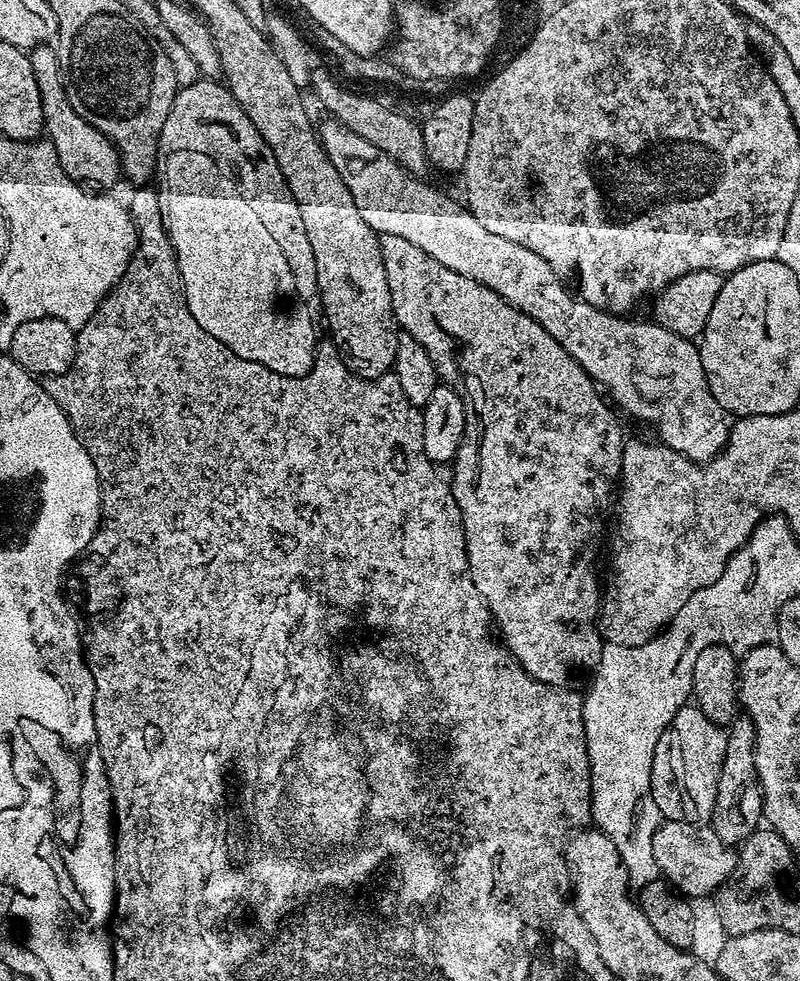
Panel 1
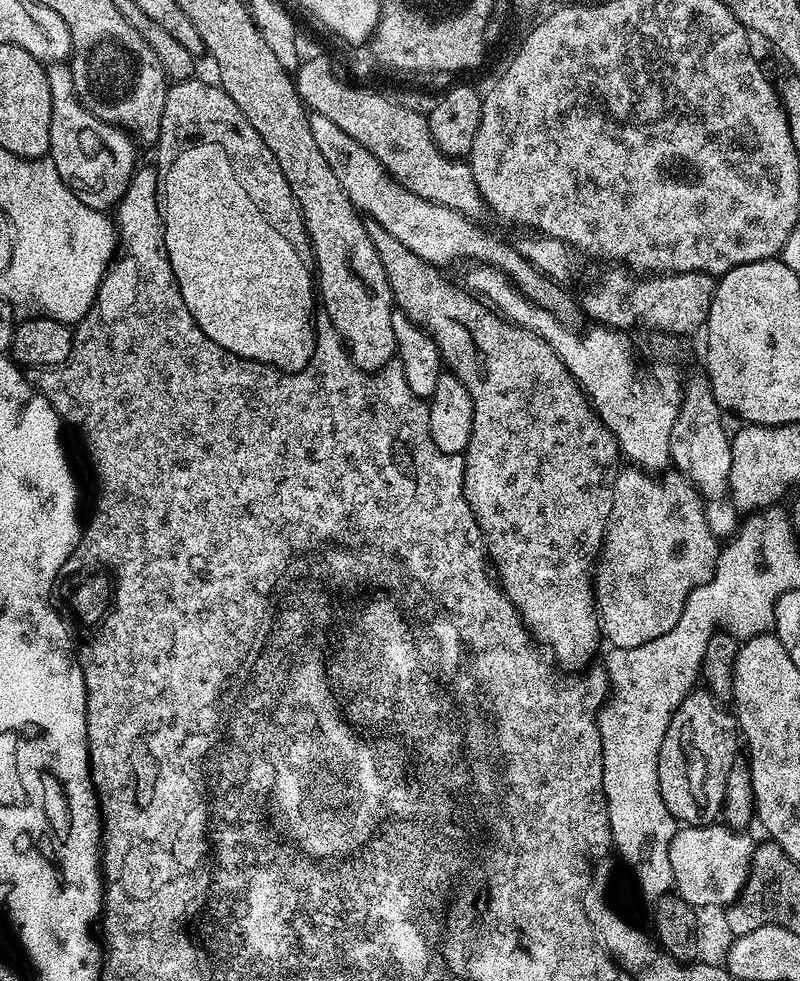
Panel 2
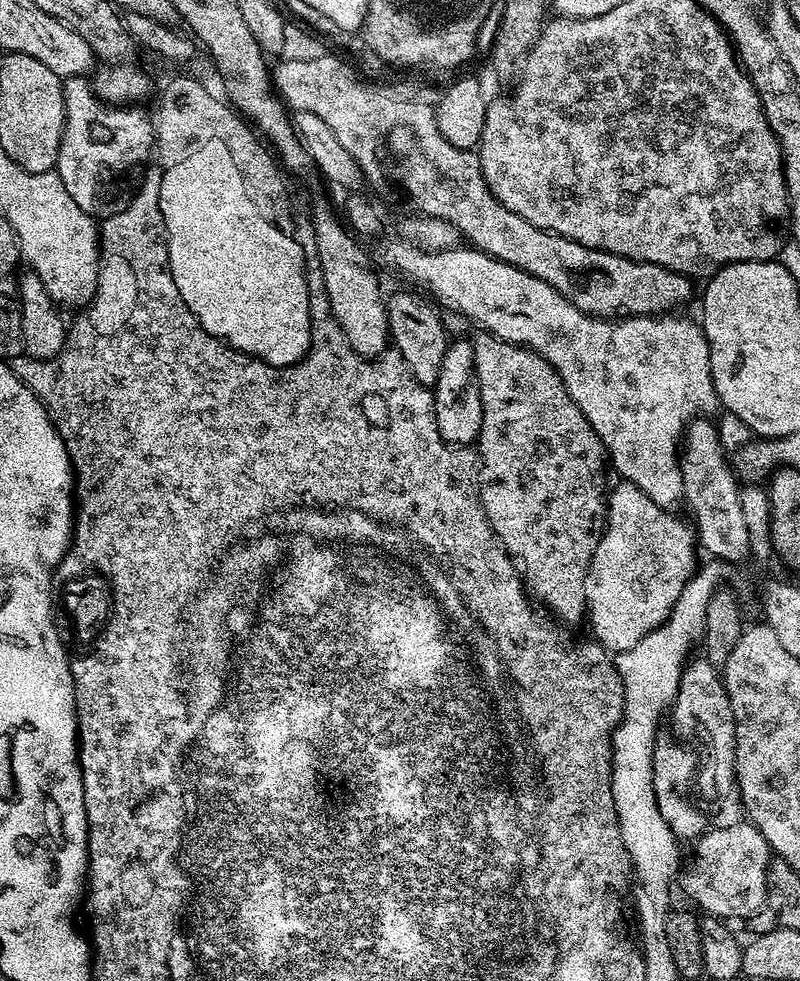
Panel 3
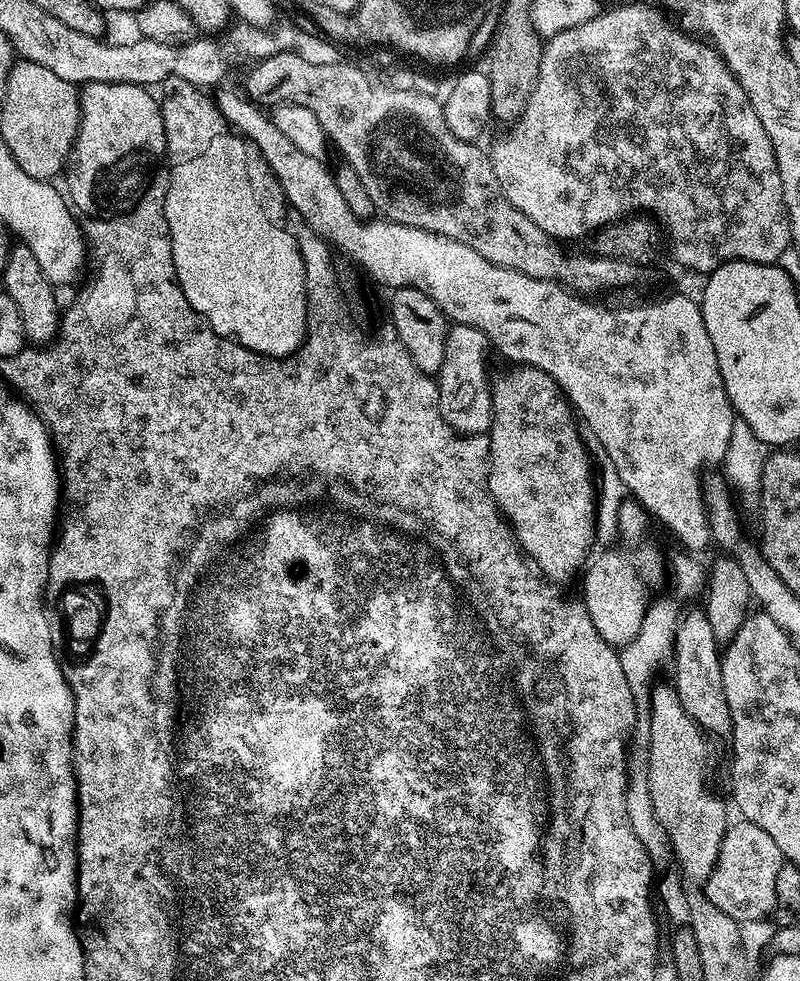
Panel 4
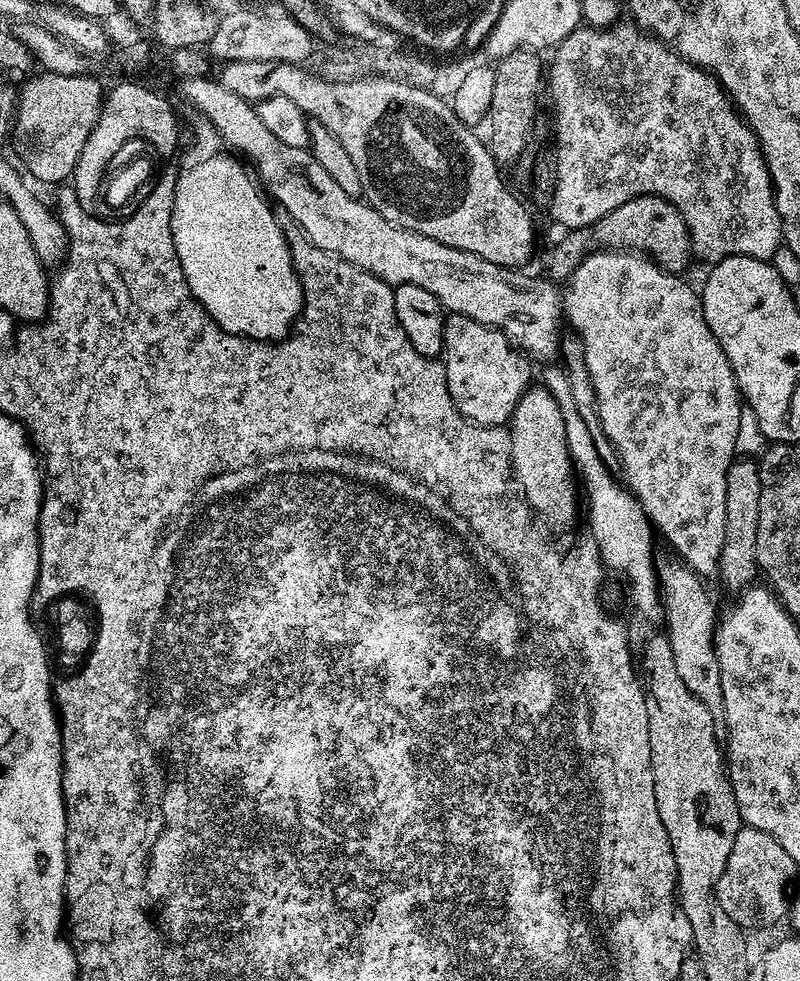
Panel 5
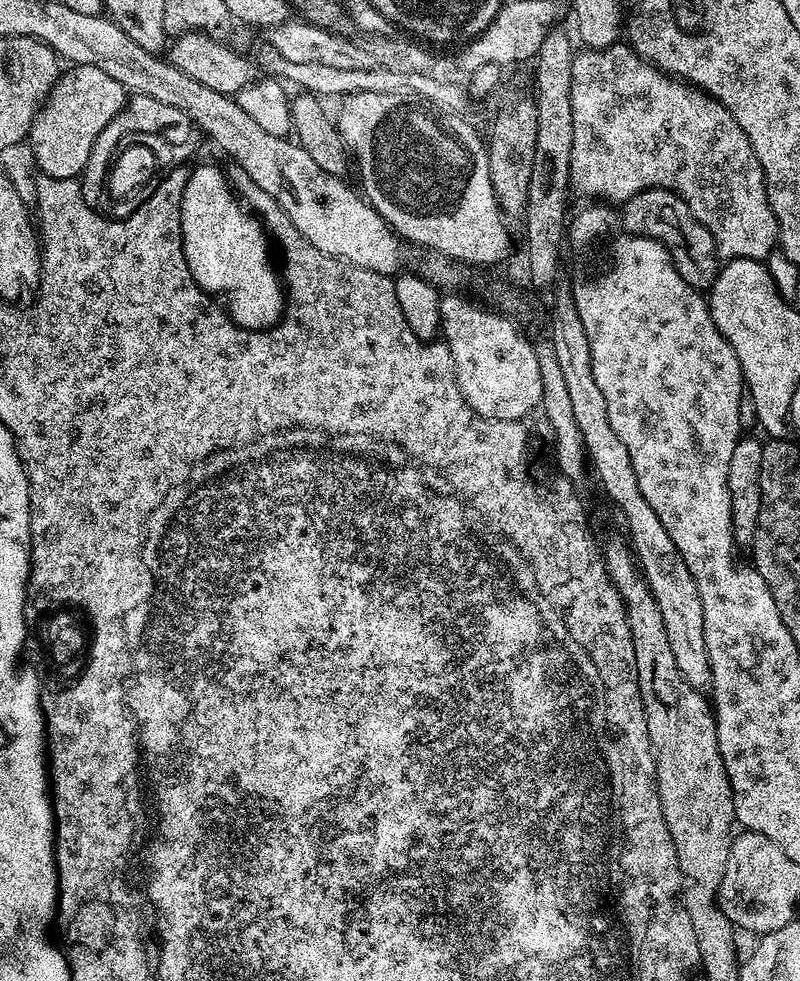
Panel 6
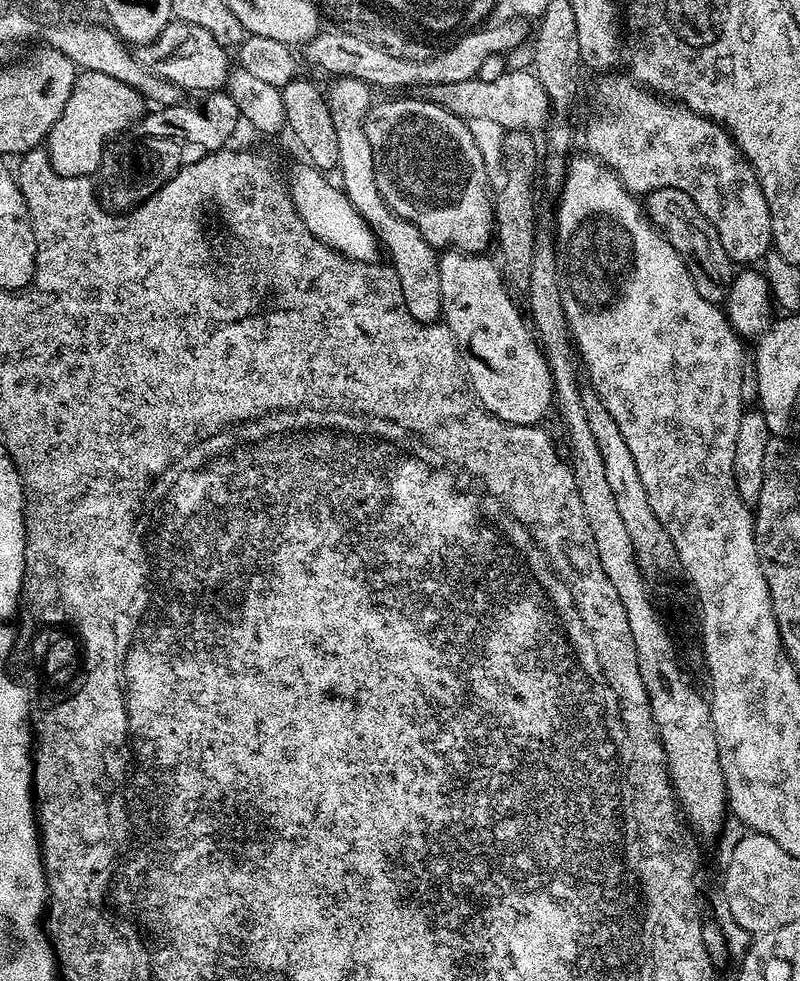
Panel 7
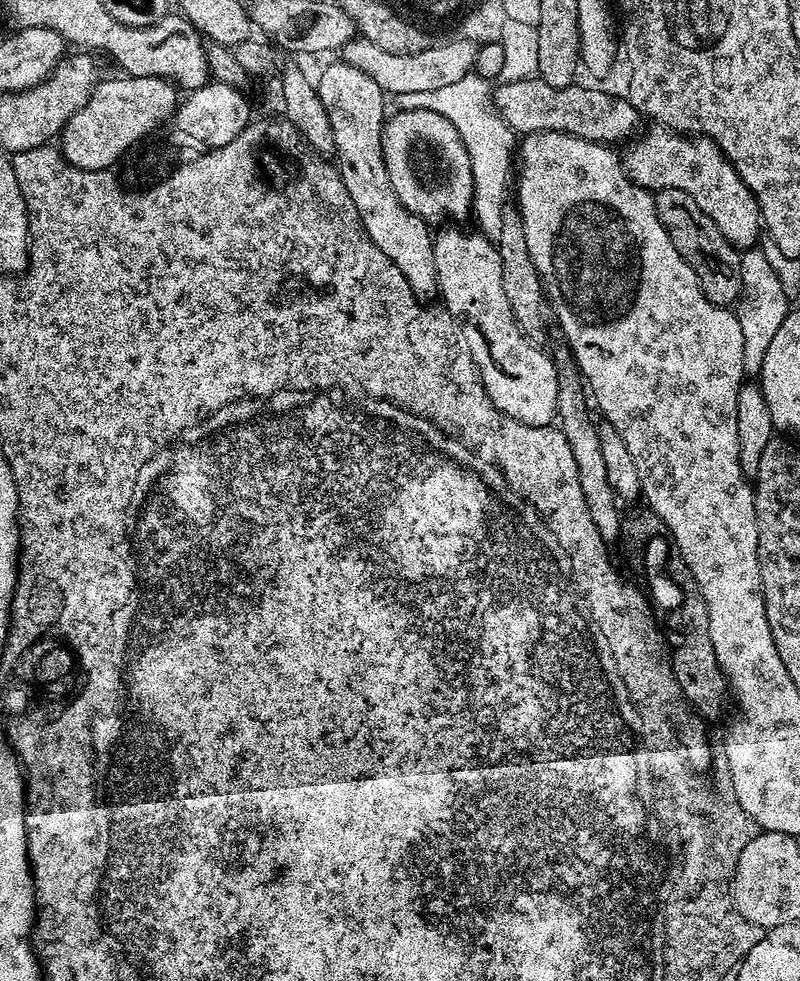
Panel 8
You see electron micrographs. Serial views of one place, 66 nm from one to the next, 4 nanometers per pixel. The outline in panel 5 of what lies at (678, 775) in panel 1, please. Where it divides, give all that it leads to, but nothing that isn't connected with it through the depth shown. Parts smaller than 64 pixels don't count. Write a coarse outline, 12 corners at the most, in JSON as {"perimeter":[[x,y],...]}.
{"perimeter":[[681,559],[655,561],[682,682],[724,707],[714,606]]}

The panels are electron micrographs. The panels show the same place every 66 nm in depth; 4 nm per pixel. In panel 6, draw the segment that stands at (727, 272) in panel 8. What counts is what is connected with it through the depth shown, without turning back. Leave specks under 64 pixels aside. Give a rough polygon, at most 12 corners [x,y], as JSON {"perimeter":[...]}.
{"perimeter":[[668,188],[618,212],[623,231],[656,240],[690,287],[711,289],[722,264],[706,226]]}

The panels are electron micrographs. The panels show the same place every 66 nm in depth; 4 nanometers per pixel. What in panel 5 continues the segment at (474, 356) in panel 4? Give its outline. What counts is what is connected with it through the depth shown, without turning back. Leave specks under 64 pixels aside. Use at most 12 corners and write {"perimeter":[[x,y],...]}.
{"perimeter":[[445,315],[442,363],[454,406],[507,425],[533,383],[498,329]]}

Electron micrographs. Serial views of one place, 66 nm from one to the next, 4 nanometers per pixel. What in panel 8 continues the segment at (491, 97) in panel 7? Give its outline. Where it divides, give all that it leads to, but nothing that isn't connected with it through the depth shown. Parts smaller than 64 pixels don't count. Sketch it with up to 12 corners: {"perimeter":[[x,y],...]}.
{"perimeter":[[537,76],[493,105],[520,136],[564,132],[618,144],[641,131],[626,98]]}

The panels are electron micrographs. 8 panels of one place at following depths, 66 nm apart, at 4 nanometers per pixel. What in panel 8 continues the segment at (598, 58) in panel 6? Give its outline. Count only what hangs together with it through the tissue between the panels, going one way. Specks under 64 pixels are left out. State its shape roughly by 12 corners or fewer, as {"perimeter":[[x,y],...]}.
{"perimeter":[[663,126],[623,149],[628,177],[677,188],[735,248],[757,247],[760,207],[724,151]]}

